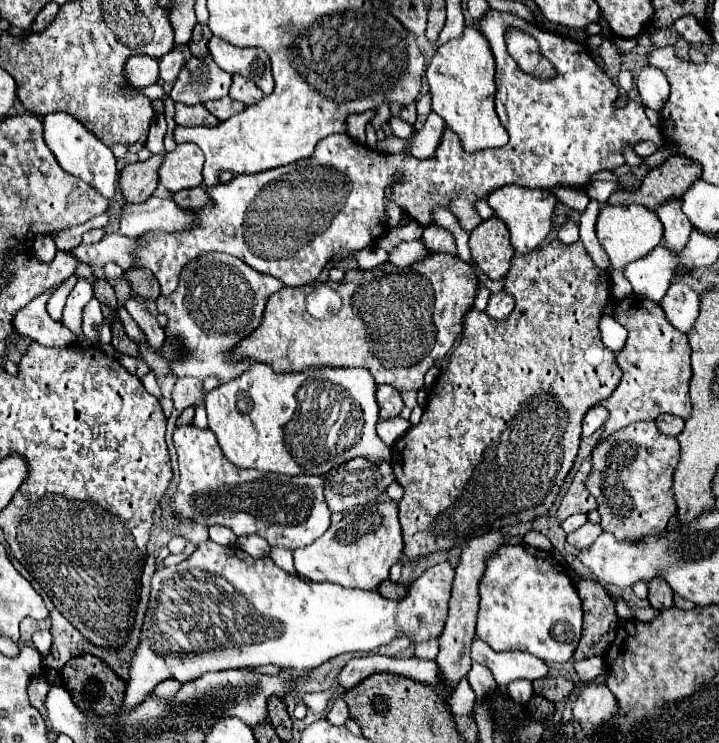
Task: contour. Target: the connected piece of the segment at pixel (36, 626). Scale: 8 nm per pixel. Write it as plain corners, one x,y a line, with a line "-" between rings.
25,618
25,620
21,622
21,640
29,644
31,638
33,638
33,634
35,634
37,630
51,630
49,618
47,618
47,620
41,620
41,622
37,622
37,620
33,620
33,618

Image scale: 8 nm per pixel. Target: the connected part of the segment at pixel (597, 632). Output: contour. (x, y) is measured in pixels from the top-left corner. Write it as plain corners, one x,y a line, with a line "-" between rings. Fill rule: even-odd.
577,578
575,588
583,600
583,638
575,650
575,660
605,654
617,634
617,612
611,594
589,578

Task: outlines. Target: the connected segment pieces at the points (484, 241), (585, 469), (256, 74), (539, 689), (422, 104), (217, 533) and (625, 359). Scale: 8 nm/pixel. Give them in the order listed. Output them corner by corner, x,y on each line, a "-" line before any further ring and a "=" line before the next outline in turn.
499,218
483,220
471,232
471,256
473,262
491,278
501,280
509,270
513,258
513,246
509,242
509,230
=
585,458
581,462
581,468
577,470
567,494
563,496
563,502
557,510
557,522
561,524
565,518
569,518
571,514
577,514
577,512
583,512
583,514
589,514
593,510
597,510
597,502
593,496
585,494
585,488
583,488
583,482
585,478
589,476
589,470
591,470
591,458
=
215,36
209,40
209,52
227,74
241,74
253,80
265,96
273,92
269,56
261,48
237,48
=
547,676
547,678
539,678
539,680
533,682
535,694
543,696
543,698
547,698
551,702
565,700
569,696
569,692
573,690
573,686
575,684
571,680
567,680
567,678
563,678
563,676
557,676
557,678
=
423,94
423,96
419,98
419,102
417,102
417,122
415,122
415,128
417,128
417,130
423,128
429,112
431,112
431,98
429,98
429,94
=
211,526
209,528
209,538
213,542
221,544
221,546
233,546
235,540
237,540
237,536
229,528
225,528
225,526
=
627,296
621,300
613,312
613,318
629,332
625,348
617,354
619,368
623,370
619,386
613,390
605,402
601,402
609,412
609,420
603,426
601,440
611,436
613,432
639,422
639,420
655,420
659,414
675,414
679,418
689,418
691,400
689,400
689,380
691,380
691,350
685,334
677,334
673,326
669,326
665,312
659,304
649,302
647,298

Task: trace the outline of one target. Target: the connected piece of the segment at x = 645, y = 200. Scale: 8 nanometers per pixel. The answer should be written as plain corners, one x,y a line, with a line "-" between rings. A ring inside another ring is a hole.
669,156
663,164
649,170
641,188
635,192
617,192
605,204
641,204
649,210
657,210
661,202
681,200
689,186
701,176
701,166
689,158

